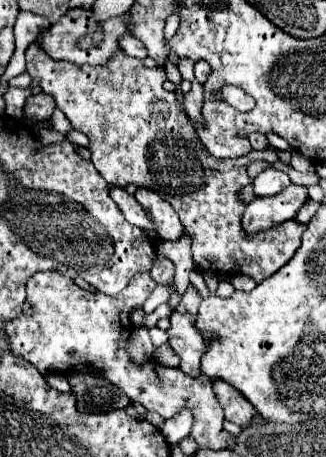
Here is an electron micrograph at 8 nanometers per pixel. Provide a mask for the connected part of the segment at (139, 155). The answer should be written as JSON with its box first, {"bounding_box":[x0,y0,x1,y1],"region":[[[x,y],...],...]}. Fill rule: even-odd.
{"bounding_box":[26,43,306,283],"region":[[[32,43],[32,45],[26,49],[26,71],[28,71],[28,75],[30,75],[32,79],[38,77],[38,85],[42,87],[42,91],[44,91],[44,93],[50,93],[50,95],[56,99],[58,109],[64,111],[64,115],[68,117],[72,129],[76,129],[76,131],[80,131],[80,133],[84,133],[84,135],[88,137],[88,141],[90,141],[90,143],[88,143],[90,159],[92,159],[92,163],[94,163],[94,167],[96,167],[96,171],[98,171],[110,185],[114,185],[114,187],[136,185],[136,187],[146,187],[146,189],[154,189],[154,191],[158,189],[160,197],[164,197],[164,201],[168,201],[168,203],[176,209],[176,213],[180,215],[180,221],[182,221],[182,225],[184,225],[184,233],[192,239],[192,261],[194,261],[196,269],[200,269],[200,271],[204,271],[204,273],[222,271],[220,275],[230,275],[230,277],[232,277],[232,275],[248,275],[248,277],[252,277],[256,283],[262,283],[266,277],[274,275],[280,267],[284,267],[284,265],[292,259],[292,255],[294,255],[296,249],[300,247],[300,237],[302,237],[302,233],[304,233],[304,229],[306,229],[304,223],[298,223],[296,219],[290,219],[290,221],[286,221],[286,223],[282,223],[282,225],[278,225],[278,227],[272,227],[272,229],[266,229],[266,231],[258,231],[258,233],[254,233],[254,235],[250,235],[250,237],[248,237],[248,235],[244,233],[244,229],[242,229],[242,213],[244,213],[246,203],[240,199],[240,191],[250,183],[248,173],[246,173],[246,165],[248,165],[250,161],[256,161],[256,159],[266,159],[270,165],[273,165],[279,161],[278,151],[270,147],[270,149],[264,151],[264,153],[262,153],[262,151],[252,151],[252,153],[248,153],[248,155],[244,155],[244,157],[232,159],[230,163],[214,161],[214,157],[202,147],[200,139],[196,137],[194,125],[192,125],[192,121],[186,117],[186,113],[182,111],[182,107],[180,107],[180,103],[178,103],[176,91],[166,91],[166,89],[164,89],[164,81],[166,81],[166,71],[164,71],[164,69],[160,69],[160,67],[148,69],[148,67],[142,65],[140,59],[132,59],[132,57],[128,57],[124,51],[114,53],[106,65],[98,65],[98,67],[92,67],[92,65],[76,65],[76,63],[70,63],[70,61],[52,61],[36,43]]]}

